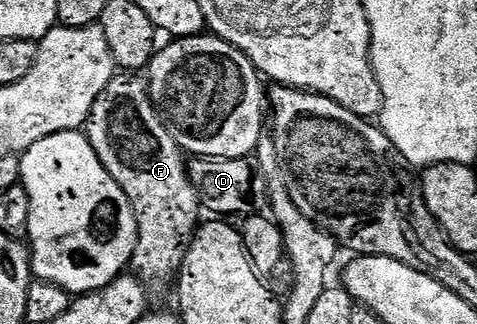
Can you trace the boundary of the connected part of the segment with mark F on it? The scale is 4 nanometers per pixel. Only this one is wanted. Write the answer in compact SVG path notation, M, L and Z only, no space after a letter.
M117 74L111 79L111 85L93 102L93 110L85 125L85 135L93 146L95 157L101 158L101 166L109 170L111 183L133 206L135 225L139 233L135 249L131 255L130 271L143 284L149 286L152 293L163 292L176 283L179 268L185 262L187 248L191 238L200 227L199 195L191 181L189 160L175 141L175 134L160 116L151 99L148 81L139 74Z

